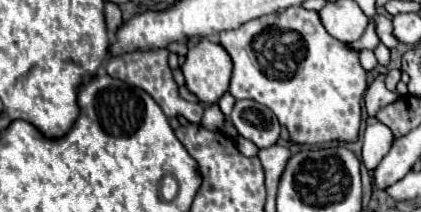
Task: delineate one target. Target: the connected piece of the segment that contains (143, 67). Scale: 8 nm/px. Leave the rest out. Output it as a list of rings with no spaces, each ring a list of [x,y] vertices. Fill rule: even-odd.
[[[149,50],[149,52],[131,52],[131,54],[123,54],[117,58],[109,58],[107,62],[107,74],[113,78],[119,78],[131,86],[137,86],[141,90],[145,90],[147,94],[151,94],[151,98],[161,106],[161,110],[165,112],[167,118],[175,118],[175,116],[185,116],[189,122],[199,124],[201,116],[203,116],[203,106],[201,104],[193,104],[187,102],[179,96],[179,88],[173,80],[173,72],[167,64],[167,56],[169,50]]]

